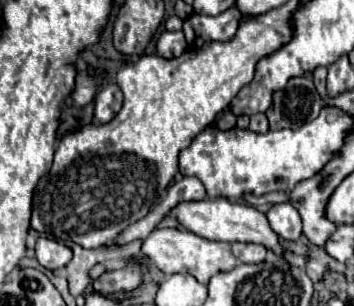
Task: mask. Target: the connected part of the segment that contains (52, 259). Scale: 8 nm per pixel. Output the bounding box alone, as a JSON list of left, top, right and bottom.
[35,237,71,271]

